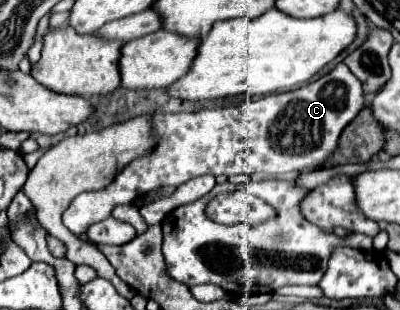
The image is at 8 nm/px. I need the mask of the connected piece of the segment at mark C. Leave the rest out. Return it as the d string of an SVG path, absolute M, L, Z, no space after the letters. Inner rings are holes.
M338 63L330 73L320 77L314 83L308 83L300 89L286 91L286 93L272 93L260 99L246 99L240 105L230 105L219 109L202 109L194 113L168 113L168 115L154 115L154 133L158 137L158 147L152 155L132 161L124 171L116 175L116 181L110 183L102 191L83 192L78 199L70 203L64 211L62 221L74 235L84 235L90 225L100 223L112 215L116 205L130 205L134 199L142 197L148 191L156 191L164 185L182 185L200 175L254 175L254 173L268 173L268 175L290 175L300 173L306 167L322 165L338 147L340 133L344 127L360 113L364 107L362 97L362 83L350 73L344 63Z

